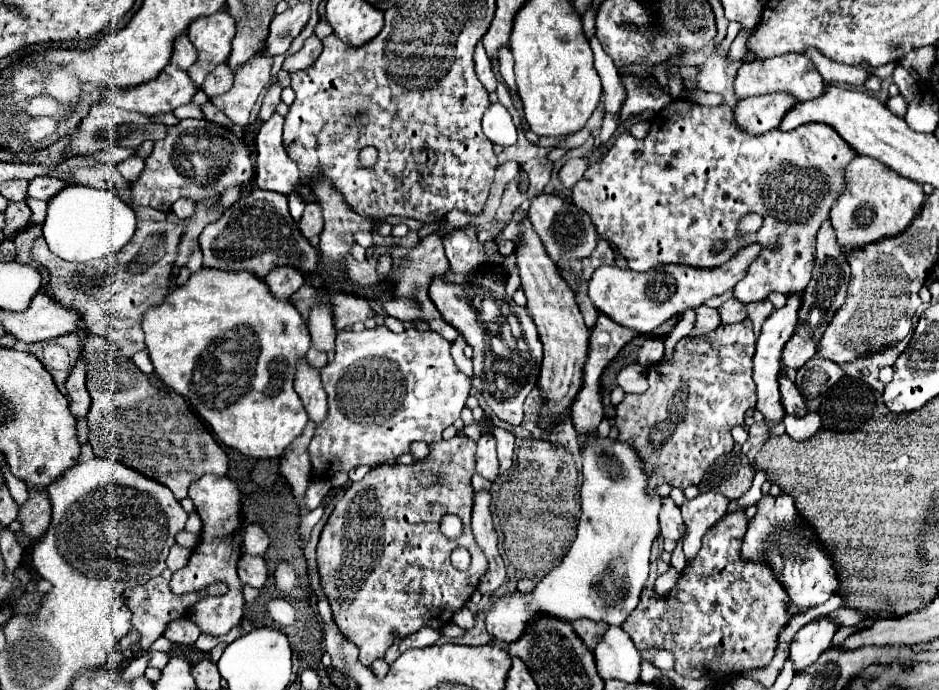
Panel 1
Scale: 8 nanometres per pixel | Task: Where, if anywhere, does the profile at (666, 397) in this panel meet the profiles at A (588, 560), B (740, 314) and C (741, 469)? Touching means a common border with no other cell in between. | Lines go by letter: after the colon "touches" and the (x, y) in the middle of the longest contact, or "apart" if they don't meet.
A: touches (644, 461)
B: touches (734, 322)
C: touches (711, 465)

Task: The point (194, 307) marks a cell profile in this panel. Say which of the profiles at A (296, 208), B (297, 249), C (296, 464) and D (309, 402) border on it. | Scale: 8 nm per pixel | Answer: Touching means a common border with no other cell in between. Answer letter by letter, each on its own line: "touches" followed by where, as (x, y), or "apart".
A: apart
B: touches (234, 270)
C: touches (294, 439)
D: touches (297, 391)

